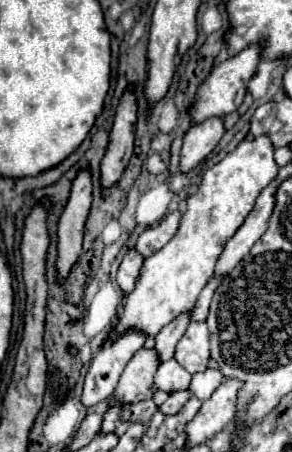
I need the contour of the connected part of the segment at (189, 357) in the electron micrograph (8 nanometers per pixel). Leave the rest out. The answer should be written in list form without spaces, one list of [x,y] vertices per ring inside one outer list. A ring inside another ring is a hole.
[[[202,321],[190,323],[188,331],[176,345],[174,359],[190,373],[200,373],[208,369],[210,361],[210,331],[208,325]]]

